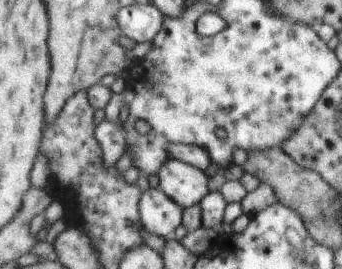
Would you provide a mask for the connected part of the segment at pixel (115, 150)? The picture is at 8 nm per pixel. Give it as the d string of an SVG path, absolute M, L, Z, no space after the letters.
M105 118L95 130L95 137L103 150L103 167L114 168L114 165L122 159L122 155L125 155L123 126L113 125Z

